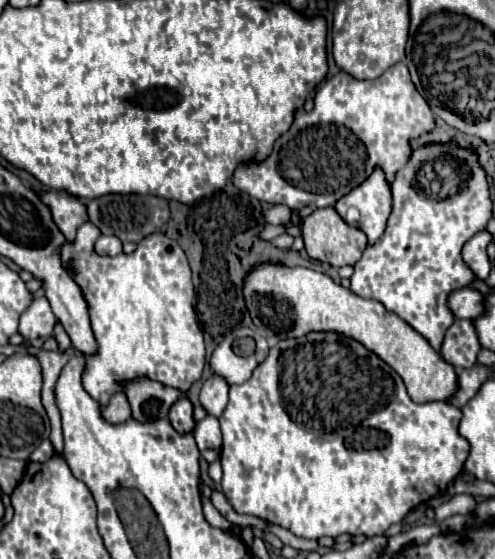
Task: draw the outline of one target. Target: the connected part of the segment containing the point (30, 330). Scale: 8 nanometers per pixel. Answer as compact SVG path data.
M45 297L35 299L19 319L19 333L25 339L39 339L39 337L49 337L53 333L57 319L47 303Z

